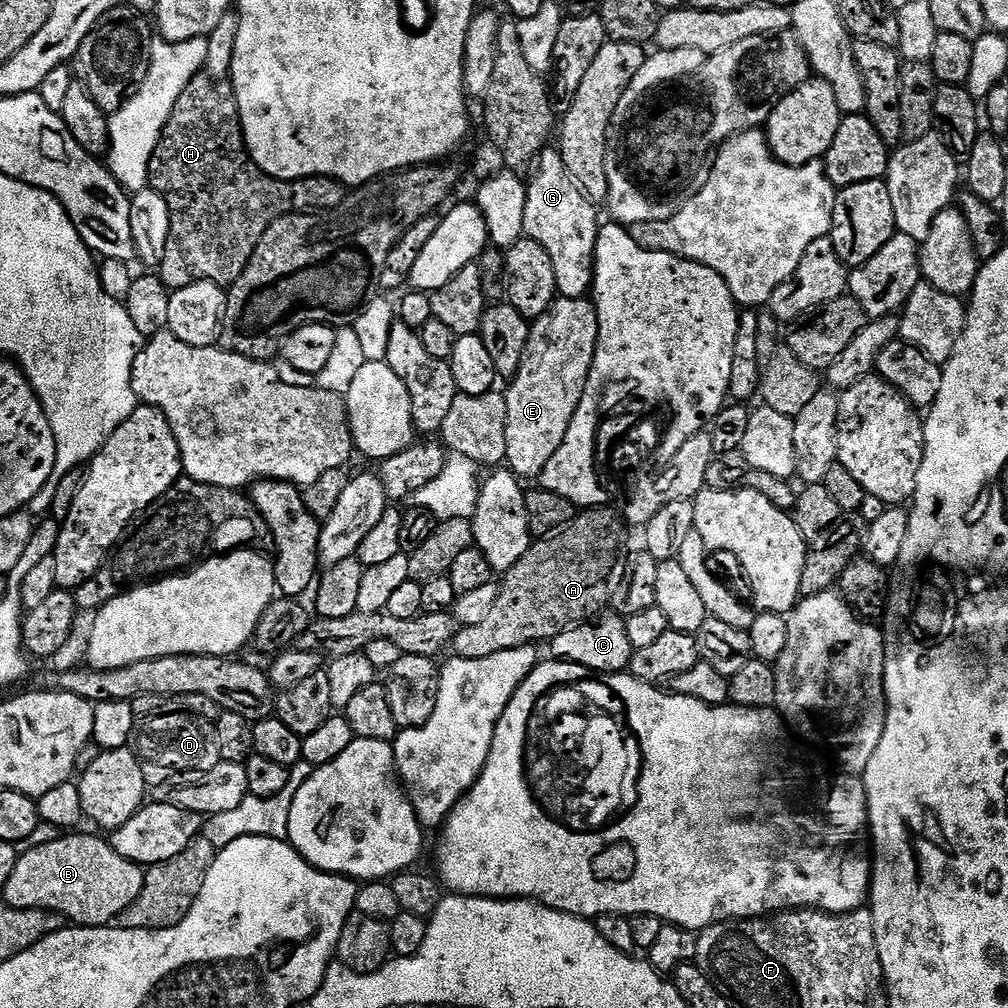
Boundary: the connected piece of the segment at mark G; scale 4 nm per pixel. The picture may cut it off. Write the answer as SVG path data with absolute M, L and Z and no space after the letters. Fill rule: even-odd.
M549 146L536 157L534 161L534 169L532 180L527 181L528 193L526 194L526 222L524 223L524 236L529 240L536 240L542 246L542 250L546 250L546 254L550 254L550 262L554 262L554 282L556 283L557 293L565 300L582 300L585 299L593 291L594 273L596 271L596 239L600 233L601 221L596 221L597 205L586 198L586 194L582 194L582 190L578 186L578 182L574 182L574 178L570 178L570 170L566 170L566 162L562 162L559 151L555 147Z

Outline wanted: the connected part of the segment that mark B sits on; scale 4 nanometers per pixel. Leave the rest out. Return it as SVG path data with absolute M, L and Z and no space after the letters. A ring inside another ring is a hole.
M60 834L57 835L54 842L38 846L29 852L19 853L17 864L14 866L14 872L6 882L2 891L3 903L14 906L15 908L45 908L47 912L56 912L59 916L63 916L65 921L71 922L73 925L81 928L102 928L111 925L123 912L128 909L134 902L134 898L138 898L138 894L142 894L142 886L144 885L145 869L141 865L130 862L126 858L122 858L122 854L118 854L112 848L111 843L107 839L99 840L96 836L76 836L80 834Z

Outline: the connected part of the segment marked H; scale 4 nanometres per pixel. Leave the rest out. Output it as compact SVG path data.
M205 74L195 76L190 86L182 90L182 98L174 102L174 110L150 158L148 183L154 191L162 194L162 198L166 198L166 206L170 210L170 238L166 242L164 261L158 266L160 281L170 290L185 288L203 280L221 286L232 285L242 270L246 270L262 234L266 234L266 230L278 218L335 209L346 195L345 185L338 180L331 180L329 176L279 180L266 175L252 160L248 145L244 142L240 111L231 83L217 82Z

